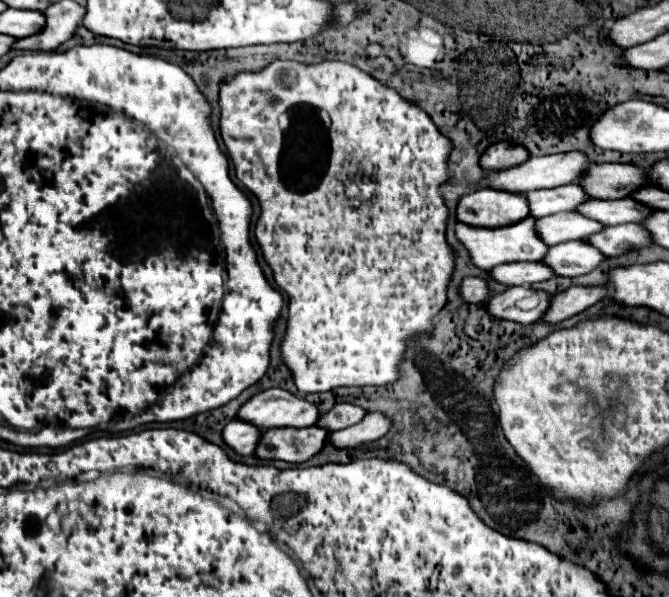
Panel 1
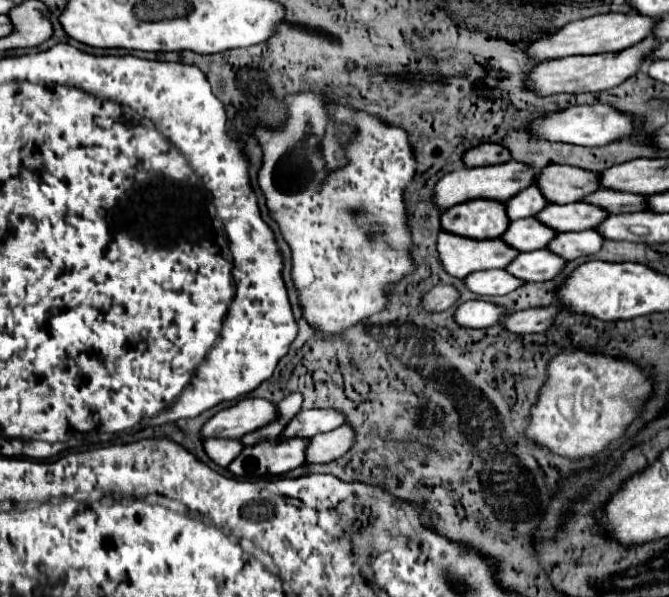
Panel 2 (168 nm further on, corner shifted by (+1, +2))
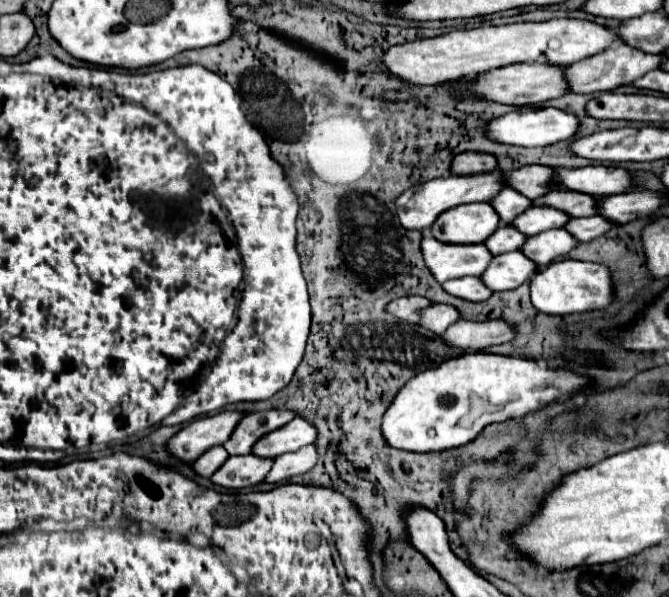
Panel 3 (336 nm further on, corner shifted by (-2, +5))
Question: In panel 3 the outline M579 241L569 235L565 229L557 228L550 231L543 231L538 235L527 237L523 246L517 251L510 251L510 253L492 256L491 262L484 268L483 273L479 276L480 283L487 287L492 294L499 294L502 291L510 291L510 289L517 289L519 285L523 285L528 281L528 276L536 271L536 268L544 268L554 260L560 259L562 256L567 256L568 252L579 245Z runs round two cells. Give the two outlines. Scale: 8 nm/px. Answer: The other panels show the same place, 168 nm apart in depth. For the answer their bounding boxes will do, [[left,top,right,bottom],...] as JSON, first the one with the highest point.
[[519,228,579,268],[479,251,538,294]]

